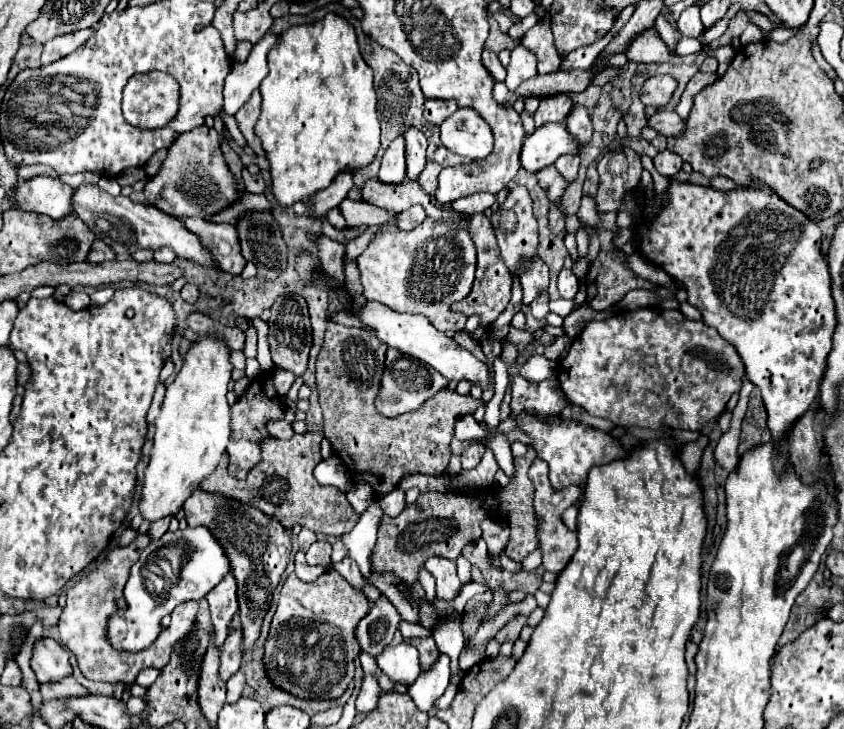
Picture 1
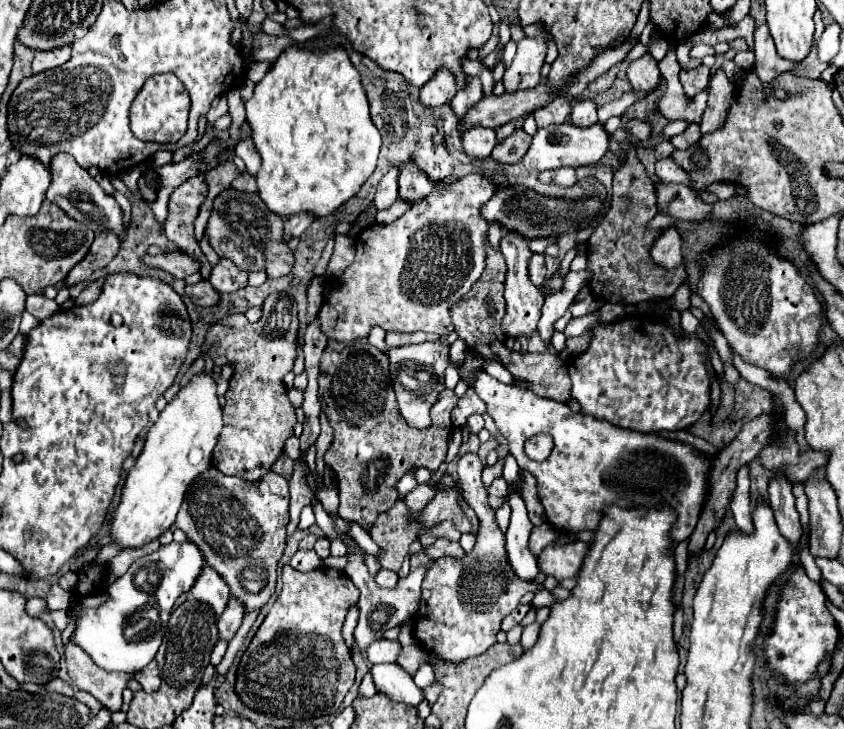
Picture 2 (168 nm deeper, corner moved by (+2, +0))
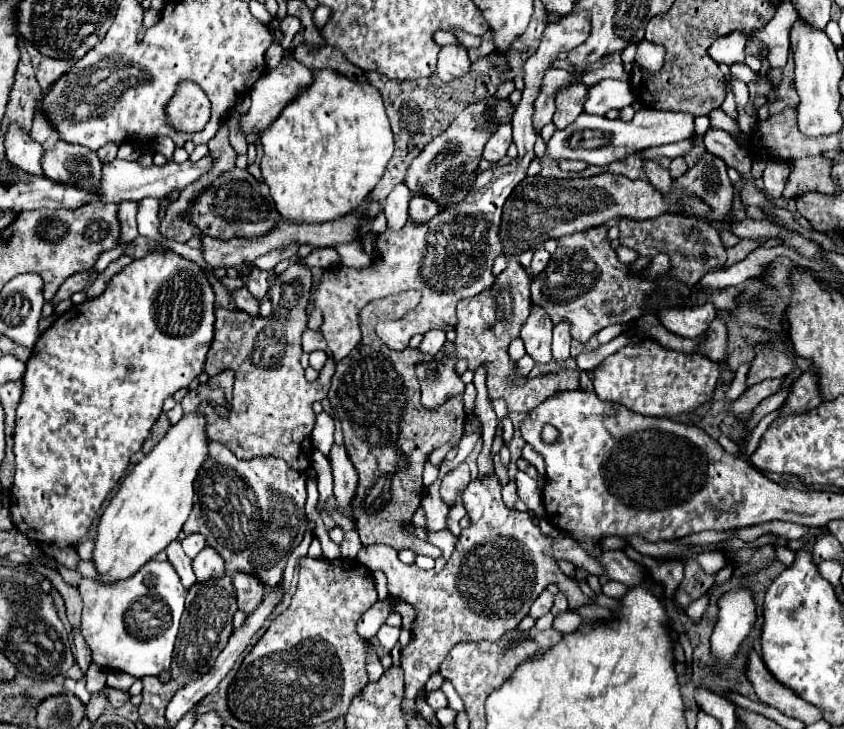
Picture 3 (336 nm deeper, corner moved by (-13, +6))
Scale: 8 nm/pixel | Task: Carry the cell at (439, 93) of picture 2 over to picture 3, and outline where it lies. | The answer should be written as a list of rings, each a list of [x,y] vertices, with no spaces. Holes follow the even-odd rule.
[[[457,44],[441,46],[439,60],[437,60],[437,76],[443,82],[461,78],[463,74],[469,72],[469,66],[471,66],[471,60],[467,56],[467,48],[457,46]]]

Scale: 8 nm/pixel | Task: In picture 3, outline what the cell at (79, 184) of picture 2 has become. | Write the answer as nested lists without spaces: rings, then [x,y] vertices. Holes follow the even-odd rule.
[[[59,140],[53,150],[45,150],[41,158],[41,170],[53,182],[77,182],[79,186],[91,186],[99,178],[101,160],[97,152],[79,144]]]

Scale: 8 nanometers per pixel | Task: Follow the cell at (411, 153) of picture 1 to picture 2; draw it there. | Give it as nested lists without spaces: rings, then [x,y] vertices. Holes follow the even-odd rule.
[[[412,160],[402,166],[398,184],[400,184],[400,198],[408,202],[418,202],[426,198],[434,188],[428,174],[416,162],[412,164]]]

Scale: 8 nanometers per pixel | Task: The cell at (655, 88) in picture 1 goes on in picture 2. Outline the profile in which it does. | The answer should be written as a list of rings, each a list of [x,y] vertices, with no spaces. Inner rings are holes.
[[[646,54],[640,60],[632,62],[628,68],[628,80],[632,82],[632,88],[636,92],[652,92],[660,86],[660,70],[658,70],[658,62]]]

